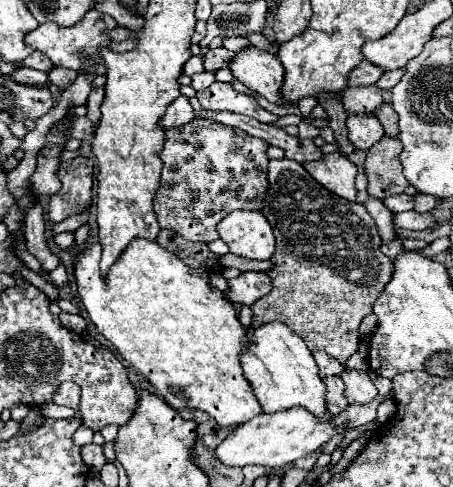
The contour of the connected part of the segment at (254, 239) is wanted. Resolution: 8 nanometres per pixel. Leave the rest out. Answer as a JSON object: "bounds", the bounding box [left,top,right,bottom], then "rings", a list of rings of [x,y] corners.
{"bounds":[218,211,274,259],"rings":[[[232,211],[218,223],[220,239],[238,257],[270,259],[274,253],[272,227],[260,211]]]}

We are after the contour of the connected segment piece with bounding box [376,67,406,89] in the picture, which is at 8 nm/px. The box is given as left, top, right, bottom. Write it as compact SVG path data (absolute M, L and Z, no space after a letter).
M402 67L402 69L396 69L396 71L386 71L382 77L380 77L380 81L376 83L380 89L392 89L400 79L402 79L402 75L404 75L404 71L406 71L406 67Z

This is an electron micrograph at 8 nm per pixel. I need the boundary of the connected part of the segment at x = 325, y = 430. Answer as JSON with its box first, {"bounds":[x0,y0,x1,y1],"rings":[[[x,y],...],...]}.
{"bounds":[216,407,344,467],"rings":[[[292,407],[288,411],[276,413],[260,413],[252,421],[234,429],[216,449],[218,459],[230,467],[246,467],[246,465],[264,465],[264,467],[284,467],[294,463],[300,457],[320,449],[334,435],[344,433],[344,427],[336,427],[332,417],[316,417],[302,407]]]}

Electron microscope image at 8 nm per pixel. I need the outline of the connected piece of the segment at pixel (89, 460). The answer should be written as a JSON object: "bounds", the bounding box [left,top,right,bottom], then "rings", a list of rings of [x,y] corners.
{"bounds":[82,443,106,471],"rings":[[[90,443],[82,447],[84,462],[92,471],[100,471],[106,465],[106,457],[102,457],[102,446]]]}

